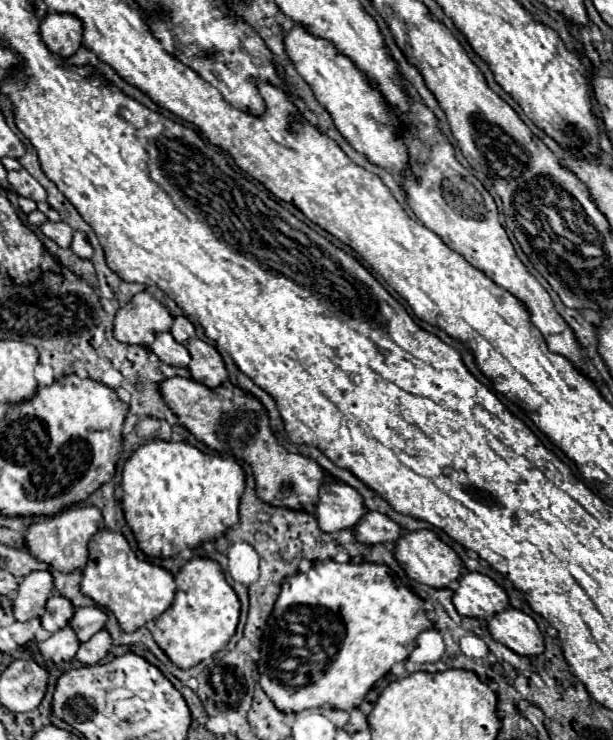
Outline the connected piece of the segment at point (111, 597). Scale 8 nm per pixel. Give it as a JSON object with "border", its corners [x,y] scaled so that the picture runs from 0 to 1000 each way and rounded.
{"border":[[[163,716],[144,735],[144,762],[134,773],[131,795],[134,803],[147,805],[160,819],[176,822],[202,854],[219,854],[238,841],[254,838],[274,824],[287,800],[284,781],[274,770],[238,757],[225,757],[196,719],[173,716]]]}

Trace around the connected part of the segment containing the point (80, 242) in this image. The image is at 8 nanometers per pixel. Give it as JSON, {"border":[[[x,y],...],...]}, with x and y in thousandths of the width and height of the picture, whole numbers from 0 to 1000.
{"border":[[[121,314],[121,324],[117,324],[117,332],[114,335],[117,335],[117,341],[124,346],[131,346],[137,351],[147,351],[150,349],[150,341],[153,341],[137,314]]]}

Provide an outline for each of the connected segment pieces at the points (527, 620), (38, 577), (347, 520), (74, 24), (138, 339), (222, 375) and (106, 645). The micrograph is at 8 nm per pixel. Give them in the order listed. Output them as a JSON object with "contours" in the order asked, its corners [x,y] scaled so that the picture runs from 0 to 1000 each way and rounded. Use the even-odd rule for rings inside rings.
{"contours":[[[[825,822],[796,838],[796,851],[806,865],[852,886],[878,886],[887,881],[887,865],[874,841],[842,822]]],[[[49,773],[39,778],[23,805],[23,835],[29,841],[65,835],[85,797],[88,781],[82,773]]],[[[535,646],[529,649],[515,681],[515,703],[529,719],[574,714],[594,692],[597,684],[591,681],[591,670],[584,670],[574,657]]],[[[75,19],[65,30],[65,49],[85,73],[111,78],[134,59],[134,32],[114,19]]],[[[228,395],[189,422],[186,454],[206,465],[245,468],[258,451],[277,446],[277,438],[274,416],[241,395]]],[[[316,454],[307,459],[303,470],[313,481],[307,500],[320,516],[333,519],[336,524],[352,524],[372,511],[369,495],[349,468],[343,468],[339,462],[330,462]]],[[[163,851],[157,854],[144,868],[134,868],[127,881],[124,881],[124,892],[134,895],[134,897],[160,897],[173,889],[176,878],[183,873],[183,865],[179,865],[179,857],[173,851]]]]}

